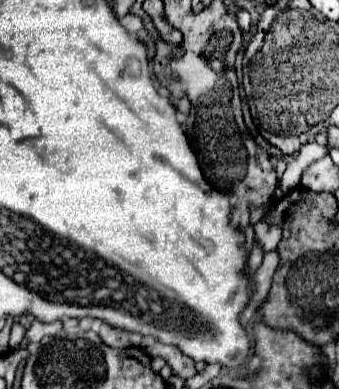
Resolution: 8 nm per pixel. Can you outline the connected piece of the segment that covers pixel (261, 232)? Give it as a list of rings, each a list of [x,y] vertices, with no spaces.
[[[257,222],[255,224],[255,238],[259,240],[259,244],[263,246],[265,252],[269,250],[275,250],[277,244],[281,242],[281,228],[275,226],[275,224],[269,224],[269,222]]]

